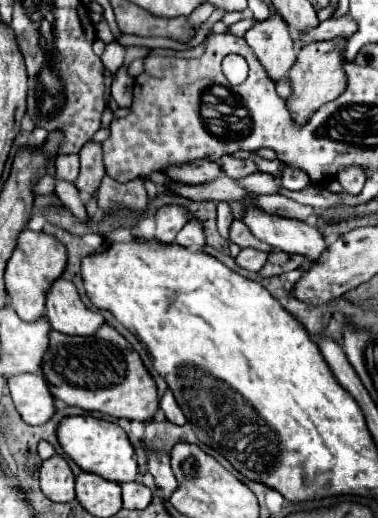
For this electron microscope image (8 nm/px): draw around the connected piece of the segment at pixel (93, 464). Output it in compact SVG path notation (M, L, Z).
M74 415L74 417L64 417L58 423L58 443L64 449L64 453L86 473L96 473L104 479L124 483L124 481L134 481L138 473L136 465L136 453L132 443L128 441L124 429L116 423L96 419L92 415Z

